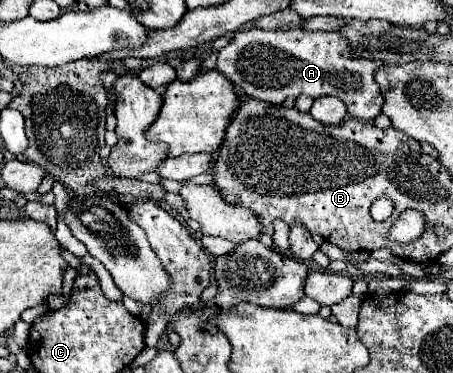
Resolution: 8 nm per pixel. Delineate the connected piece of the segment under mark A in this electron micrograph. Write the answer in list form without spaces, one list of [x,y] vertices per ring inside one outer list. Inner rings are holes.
[[[243,29],[237,31],[233,41],[219,51],[217,69],[233,81],[243,93],[253,99],[281,105],[285,99],[309,95],[339,97],[351,117],[373,121],[383,107],[383,97],[375,81],[375,71],[383,61],[359,57],[349,53],[351,45],[337,31],[305,31],[305,29]]]

